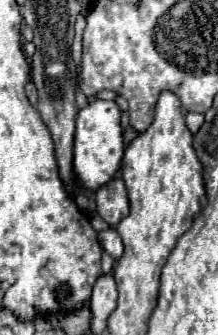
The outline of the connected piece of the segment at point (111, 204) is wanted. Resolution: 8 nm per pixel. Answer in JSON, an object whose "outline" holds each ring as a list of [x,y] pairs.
{"outline":[[[112,178],[96,190],[96,208],[110,226],[116,226],[128,214],[128,196],[122,178]]]}

